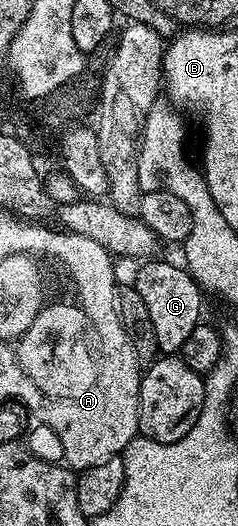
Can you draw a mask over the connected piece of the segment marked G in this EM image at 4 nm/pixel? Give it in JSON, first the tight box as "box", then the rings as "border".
{"box":[136,261,202,356],"border":[[[145,261],[141,265],[145,266],[136,274],[136,294],[140,297],[145,312],[148,313],[148,322],[152,325],[152,338],[156,341],[157,348],[160,349],[159,353],[164,356],[172,356],[182,348],[182,344],[186,344],[190,332],[194,332],[194,328],[201,325],[200,297],[202,297],[202,291],[183,265],[175,266],[172,262],[152,261]]]}

